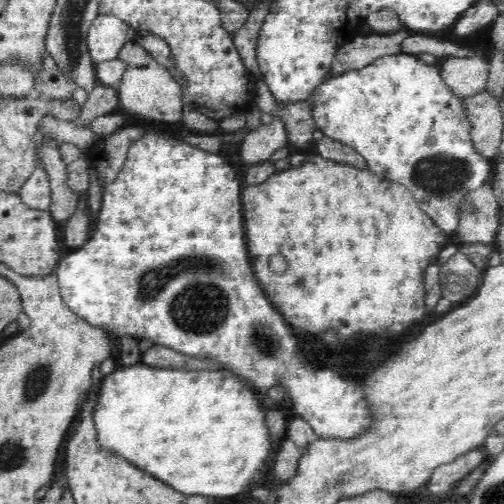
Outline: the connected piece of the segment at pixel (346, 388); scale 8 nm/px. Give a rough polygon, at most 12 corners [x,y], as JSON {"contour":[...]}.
{"contour":[[150,132],[56,268],[114,336],[292,392],[318,437],[368,422],[254,280],[240,180]]}

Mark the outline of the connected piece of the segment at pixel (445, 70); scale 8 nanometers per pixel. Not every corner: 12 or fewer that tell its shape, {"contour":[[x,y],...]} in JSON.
{"contour":[[489,56],[450,57],[440,69],[452,94],[486,88]]}

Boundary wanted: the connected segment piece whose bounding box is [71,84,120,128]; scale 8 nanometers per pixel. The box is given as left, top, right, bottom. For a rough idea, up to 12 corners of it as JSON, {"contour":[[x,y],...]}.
{"contour":[[97,84],[71,122],[89,128],[120,104],[115,87]]}

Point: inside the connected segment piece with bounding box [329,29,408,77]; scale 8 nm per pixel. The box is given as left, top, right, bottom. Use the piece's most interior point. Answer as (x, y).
(363, 50)

